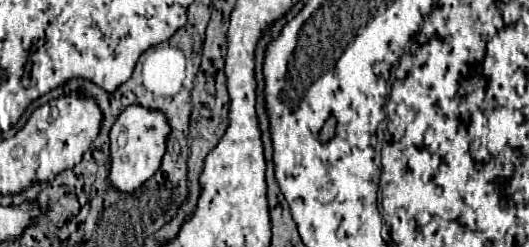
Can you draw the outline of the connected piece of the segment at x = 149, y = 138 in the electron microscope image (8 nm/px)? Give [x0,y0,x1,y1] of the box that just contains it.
[109,105,167,193]

